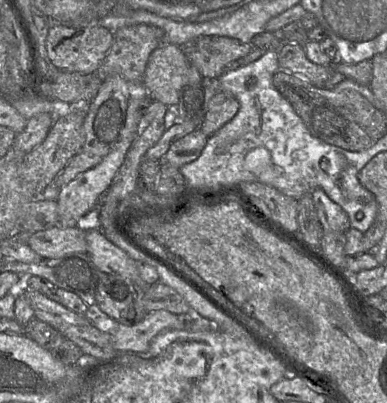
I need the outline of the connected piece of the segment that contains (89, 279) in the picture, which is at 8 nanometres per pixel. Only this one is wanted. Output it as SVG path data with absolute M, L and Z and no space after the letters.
M69 253L35 263L5 261L3 271L17 273L22 277L42 277L57 288L76 294L87 306L96 304L95 293L101 271L87 254Z

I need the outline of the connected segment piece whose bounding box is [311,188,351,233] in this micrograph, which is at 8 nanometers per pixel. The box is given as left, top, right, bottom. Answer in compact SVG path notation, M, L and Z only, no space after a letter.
M321 188L313 190L311 196L324 231L345 233L351 227L347 213Z

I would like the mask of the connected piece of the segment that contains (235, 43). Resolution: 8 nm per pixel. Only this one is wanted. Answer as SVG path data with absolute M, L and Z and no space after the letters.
M199 36L180 48L203 76L219 79L231 63L249 54L253 45L226 36Z

